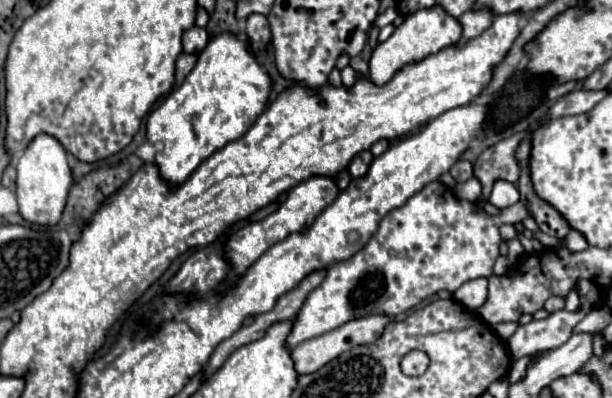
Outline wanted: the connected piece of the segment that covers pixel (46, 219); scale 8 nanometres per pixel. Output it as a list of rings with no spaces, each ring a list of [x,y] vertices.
[[[49,134],[35,136],[35,140],[17,158],[17,204],[25,222],[37,226],[55,226],[65,210],[67,194],[73,184],[65,148]]]

